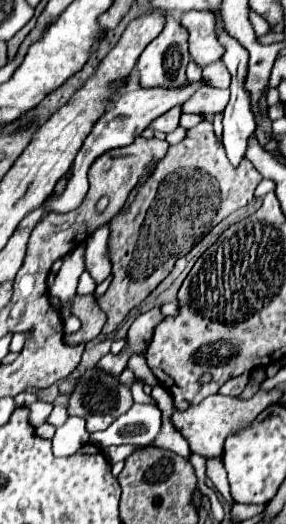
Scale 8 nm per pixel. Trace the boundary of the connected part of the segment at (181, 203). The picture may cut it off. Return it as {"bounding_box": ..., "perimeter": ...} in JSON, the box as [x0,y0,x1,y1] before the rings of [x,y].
{"bounding_box":[95,121,263,335],"perimeter":[[[201,121],[199,125],[191,127],[181,143],[169,147],[167,155],[157,165],[153,175],[147,179],[145,187],[139,189],[129,211],[123,215],[119,213],[111,219],[109,249],[113,261],[113,281],[109,289],[95,299],[99,309],[107,315],[107,321],[103,325],[103,335],[113,333],[123,323],[127,313],[133,307],[137,307],[171,273],[175,261],[179,257],[185,257],[219,221],[229,217],[233,211],[249,205],[253,201],[255,187],[261,183],[261,179],[263,179],[261,173],[253,167],[249,159],[243,157],[239,167],[233,167],[229,163],[225,147],[217,139],[211,121]]]}

